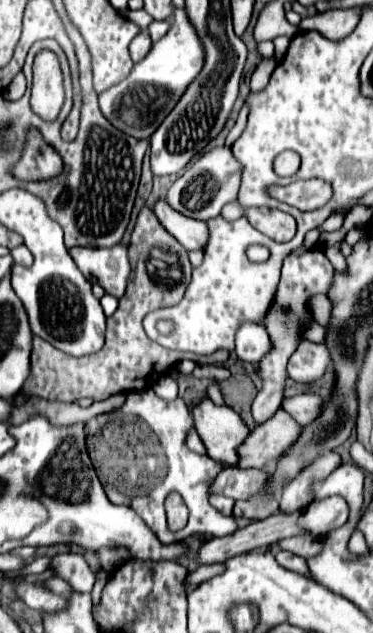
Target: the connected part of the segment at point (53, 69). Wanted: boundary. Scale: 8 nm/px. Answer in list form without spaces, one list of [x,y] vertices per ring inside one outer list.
[[[41,51],[35,57],[33,65],[33,93],[31,107],[33,111],[51,121],[63,107],[63,77],[59,71],[59,61],[51,51]]]

